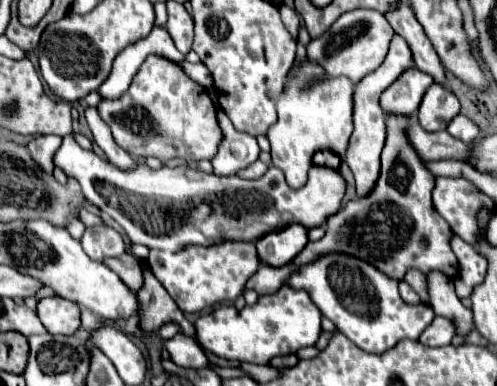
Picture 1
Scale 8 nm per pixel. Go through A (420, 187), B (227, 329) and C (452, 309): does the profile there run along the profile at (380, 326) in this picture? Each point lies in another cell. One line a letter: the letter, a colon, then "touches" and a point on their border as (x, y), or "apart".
A: touches (344, 254)
B: touches (307, 296)
C: touches (432, 309)

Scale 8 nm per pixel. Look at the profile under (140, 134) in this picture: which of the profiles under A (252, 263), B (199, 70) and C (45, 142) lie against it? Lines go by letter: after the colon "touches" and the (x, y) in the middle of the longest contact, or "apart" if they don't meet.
A: apart
B: touches (192, 79)
C: apart

